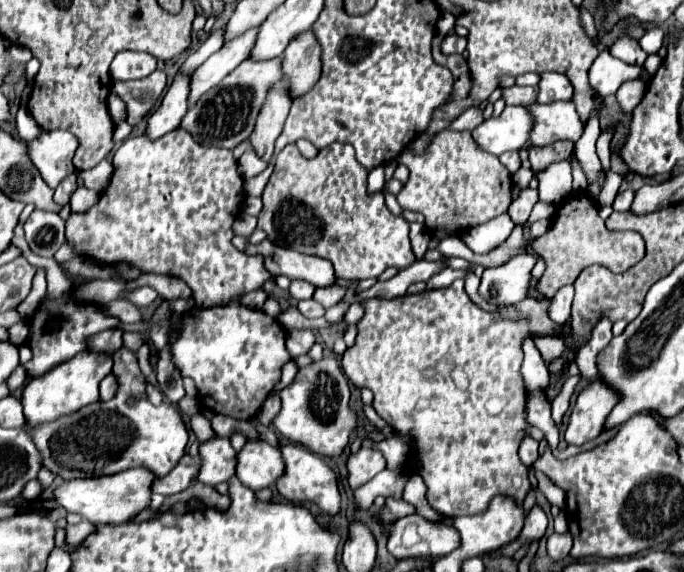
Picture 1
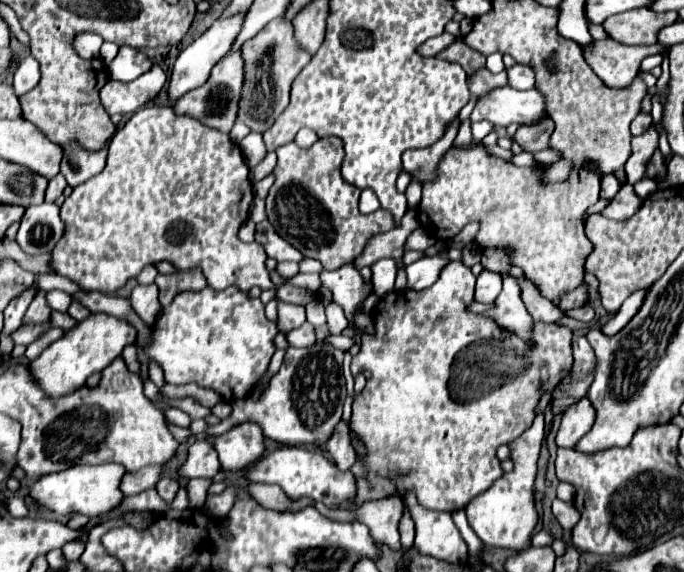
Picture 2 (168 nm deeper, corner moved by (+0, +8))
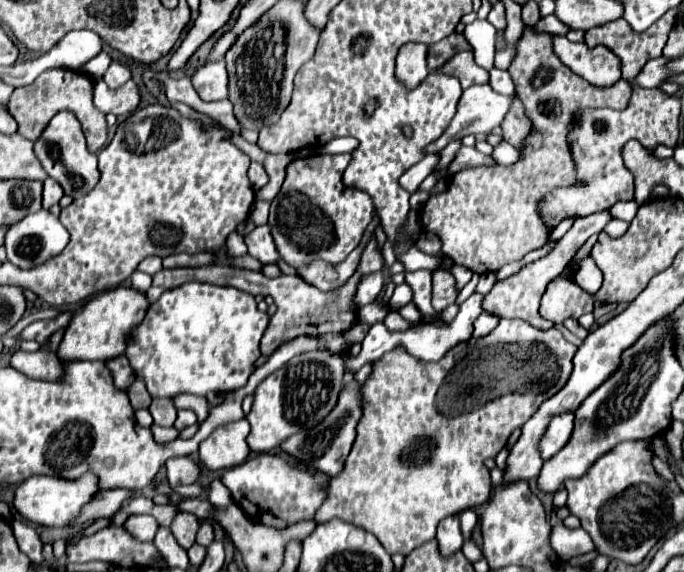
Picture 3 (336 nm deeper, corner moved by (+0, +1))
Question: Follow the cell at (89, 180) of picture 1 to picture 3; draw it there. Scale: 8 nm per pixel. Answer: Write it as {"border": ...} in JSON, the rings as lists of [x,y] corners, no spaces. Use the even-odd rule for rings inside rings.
{"border":[[[60,111],[48,121],[42,135],[34,141],[34,155],[40,161],[42,169],[52,179],[56,179],[62,185],[64,193],[70,195],[72,199],[88,195],[100,179],[98,159],[96,159],[96,155],[92,155],[86,149],[86,141],[84,141],[84,133],[80,129],[80,121],[70,111]]]}

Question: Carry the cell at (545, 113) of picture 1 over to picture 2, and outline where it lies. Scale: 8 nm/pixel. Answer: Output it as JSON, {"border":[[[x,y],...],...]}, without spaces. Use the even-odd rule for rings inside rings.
{"border":[[[510,86],[498,88],[488,96],[482,96],[470,114],[472,122],[490,120],[494,126],[516,124],[538,124],[548,118],[546,98],[540,90],[514,90]]]}

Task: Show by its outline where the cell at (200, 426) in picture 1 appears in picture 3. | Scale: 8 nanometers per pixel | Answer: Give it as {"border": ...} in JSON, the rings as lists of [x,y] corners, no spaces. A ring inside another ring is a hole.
{"border":[[[154,399],[150,405],[150,413],[154,417],[154,423],[162,427],[172,427],[176,421],[176,407],[172,399]]]}

